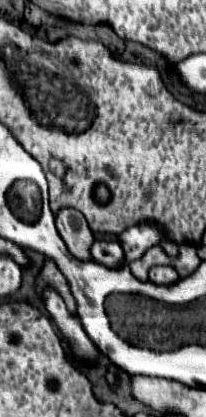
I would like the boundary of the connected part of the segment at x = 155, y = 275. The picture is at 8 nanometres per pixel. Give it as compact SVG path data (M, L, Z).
M154 266L150 268L150 280L154 284L172 284L178 280L178 274L172 270L172 266Z

